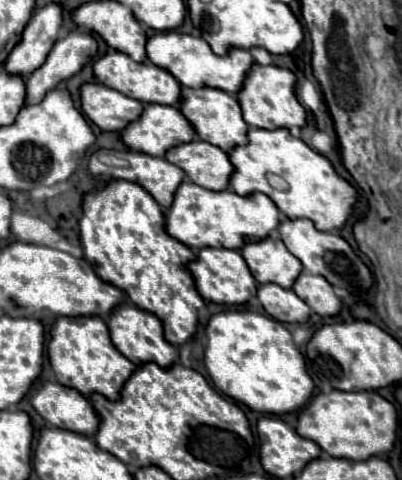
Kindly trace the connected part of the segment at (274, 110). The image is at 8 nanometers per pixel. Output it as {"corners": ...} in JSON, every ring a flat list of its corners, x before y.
{"corners":[[255,64,245,78,241,92,237,94,245,122,253,128,263,128,263,130,277,130,277,128,291,128,291,126,303,128,307,124,307,112,295,96,295,82,297,78,291,70,279,66]]}

